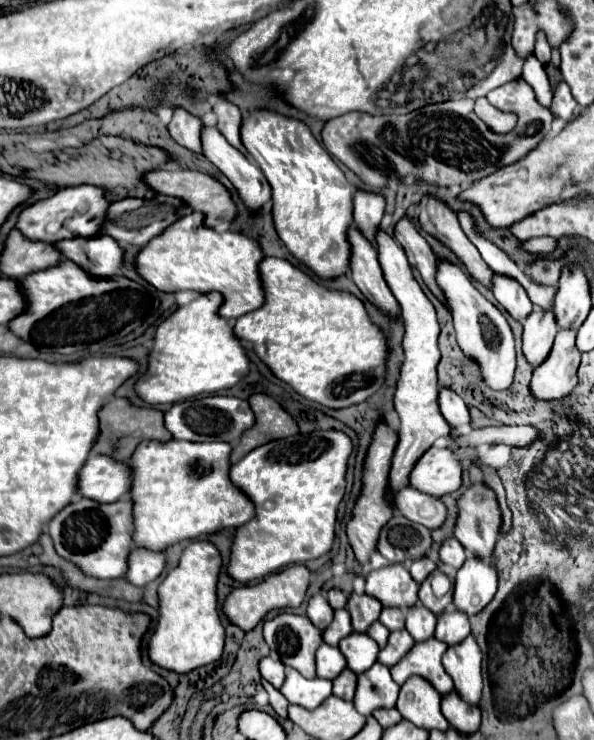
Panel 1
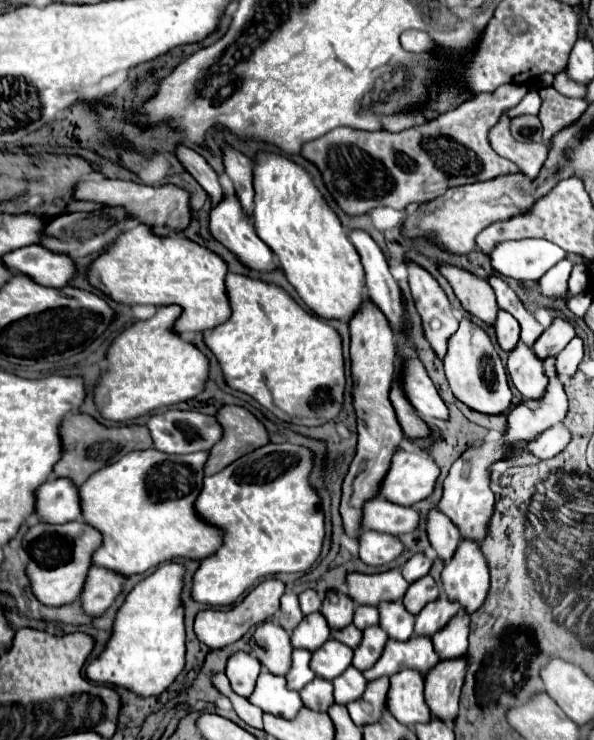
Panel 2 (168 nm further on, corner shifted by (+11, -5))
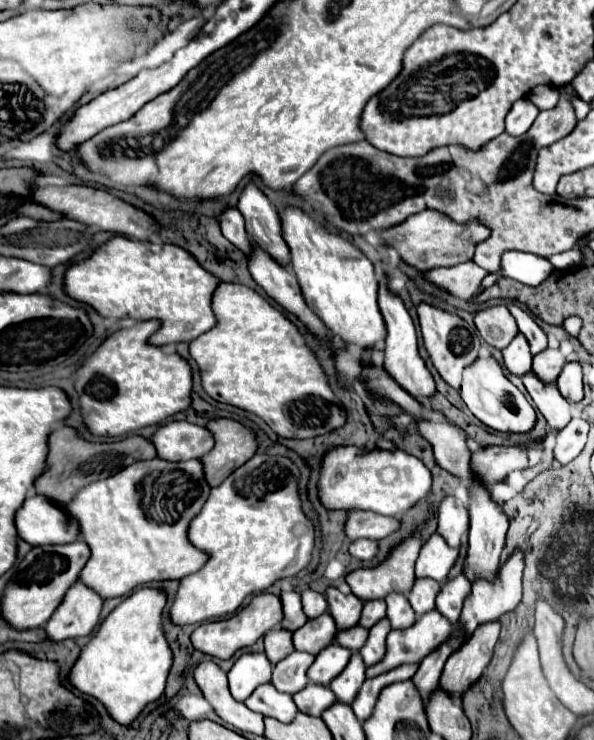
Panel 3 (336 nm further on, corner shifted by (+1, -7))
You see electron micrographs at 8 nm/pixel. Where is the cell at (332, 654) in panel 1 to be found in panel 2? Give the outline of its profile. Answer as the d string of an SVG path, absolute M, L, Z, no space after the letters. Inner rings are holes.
M294 649L294 653L292 653L294 665L292 665L290 673L286 675L290 689L300 691L304 685L308 685L316 677L316 673L312 673L312 669L310 669L310 659L312 659L312 653L308 653L306 649Z

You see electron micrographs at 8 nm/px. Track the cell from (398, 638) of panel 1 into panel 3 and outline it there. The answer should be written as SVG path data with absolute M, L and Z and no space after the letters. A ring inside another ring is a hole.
M386 617L380 619L380 621L370 629L370 635L368 635L364 647L360 649L360 655L364 657L366 667L378 663L378 661L384 657L384 653L386 653L386 637L388 637L390 629L392 629L392 627L390 627L390 621L388 621Z

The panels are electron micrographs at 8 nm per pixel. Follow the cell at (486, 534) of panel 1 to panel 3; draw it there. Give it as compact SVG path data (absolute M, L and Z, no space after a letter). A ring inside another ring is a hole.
M486 447L472 453L472 469L478 479L486 483L486 489L492 489L496 479L506 477L514 469L528 467L528 449L526 447Z

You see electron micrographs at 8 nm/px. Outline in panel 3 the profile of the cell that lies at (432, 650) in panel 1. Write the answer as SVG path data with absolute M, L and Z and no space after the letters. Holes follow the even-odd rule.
M434 611L418 617L408 629L394 629L386 639L386 655L374 667L368 667L366 677L376 677L402 663L420 663L430 651L442 645L452 633L452 623Z

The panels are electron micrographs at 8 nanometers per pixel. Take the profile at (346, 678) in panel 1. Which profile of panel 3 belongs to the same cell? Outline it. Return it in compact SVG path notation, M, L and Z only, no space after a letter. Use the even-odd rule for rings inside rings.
M308 683L302 691L294 695L294 703L298 711L314 717L320 717L322 711L326 711L334 701L336 701L336 695L330 691L330 687L316 685L316 683Z

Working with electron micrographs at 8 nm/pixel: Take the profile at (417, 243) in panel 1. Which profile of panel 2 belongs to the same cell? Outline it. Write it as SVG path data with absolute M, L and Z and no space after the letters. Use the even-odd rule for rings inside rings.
M408 261L408 283L416 303L416 309L422 317L426 339L438 357L444 357L448 337L458 329L458 319L452 313L450 301L436 279L418 263Z

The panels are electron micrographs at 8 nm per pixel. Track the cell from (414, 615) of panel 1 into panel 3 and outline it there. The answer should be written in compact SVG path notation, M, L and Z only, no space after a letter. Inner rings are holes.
M390 593L384 601L388 605L388 619L392 623L392 629L406 629L410 627L410 623L416 621L416 615L404 595Z

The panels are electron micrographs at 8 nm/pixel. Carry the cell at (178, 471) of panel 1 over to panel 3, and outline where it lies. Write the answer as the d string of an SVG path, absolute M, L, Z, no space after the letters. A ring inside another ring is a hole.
M158 457L138 461L118 475L78 491L66 505L66 511L78 521L84 543L90 547L90 559L78 581L102 599L112 599L130 593L138 585L178 581L198 571L206 563L206 555L194 551L186 531L192 517L206 503L208 491L202 465L196 459L172 463Z

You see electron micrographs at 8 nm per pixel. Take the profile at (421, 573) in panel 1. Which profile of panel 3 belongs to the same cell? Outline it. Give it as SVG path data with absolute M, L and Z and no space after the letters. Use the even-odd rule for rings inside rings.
M434 533L420 549L420 555L416 559L416 577L430 577L438 583L446 581L450 569L458 559L458 553L460 551L450 547L442 535Z

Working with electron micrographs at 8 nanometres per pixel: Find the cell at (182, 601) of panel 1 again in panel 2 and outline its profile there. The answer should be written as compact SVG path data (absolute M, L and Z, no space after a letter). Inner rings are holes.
M170 561L160 565L152 575L142 579L126 597L126 603L120 607L116 615L116 623L112 629L112 639L108 641L104 653L86 665L86 677L96 683L112 683L122 685L136 691L142 697L160 695L166 691L172 681L186 667L186 623L184 623L184 605L182 605L182 589L184 589L186 567L182 563Z

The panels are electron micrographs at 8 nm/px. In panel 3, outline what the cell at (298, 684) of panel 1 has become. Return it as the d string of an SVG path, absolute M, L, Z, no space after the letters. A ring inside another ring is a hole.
M270 683L258 687L246 701L244 705L256 713L262 713L264 717L274 717L282 723L290 723L290 719L294 719L294 715L298 713L292 695L274 691L274 687Z

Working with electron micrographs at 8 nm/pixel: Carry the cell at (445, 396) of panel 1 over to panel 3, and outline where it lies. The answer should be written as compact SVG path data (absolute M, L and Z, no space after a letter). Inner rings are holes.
M382 285L382 287L380 287L380 293L378 293L378 303L380 303L382 317L384 317L384 321L386 321L386 327L388 327L384 369L390 371L390 375L394 375L396 383L402 385L406 391L410 391L410 395L414 395L414 397L432 397L432 395L436 393L434 379L432 379L430 371L426 369L422 357L418 355L416 329L414 329L412 317L410 317L410 313L406 311L402 299L400 299L398 295L392 295L392 293Z

